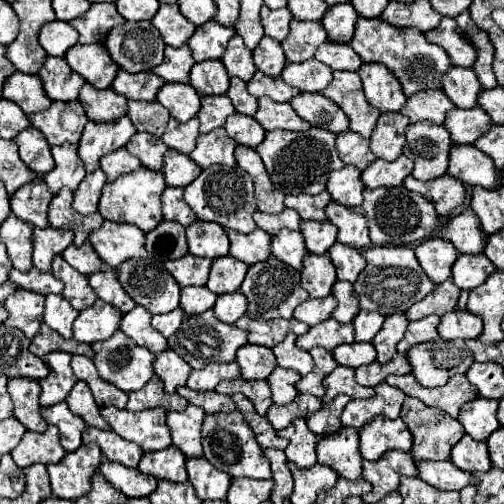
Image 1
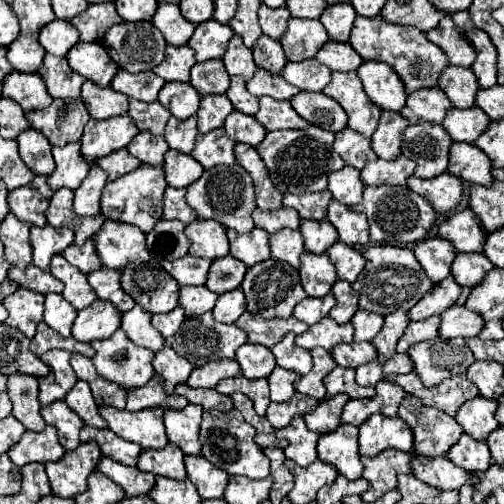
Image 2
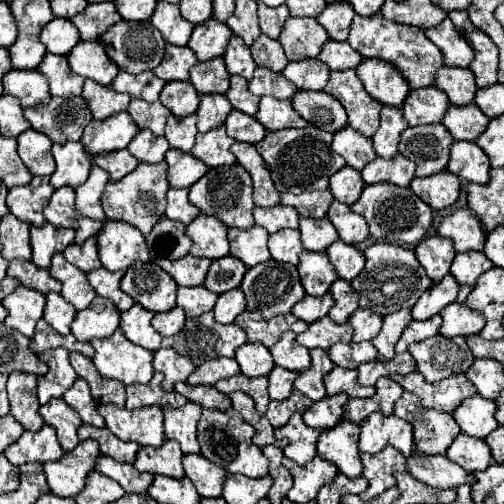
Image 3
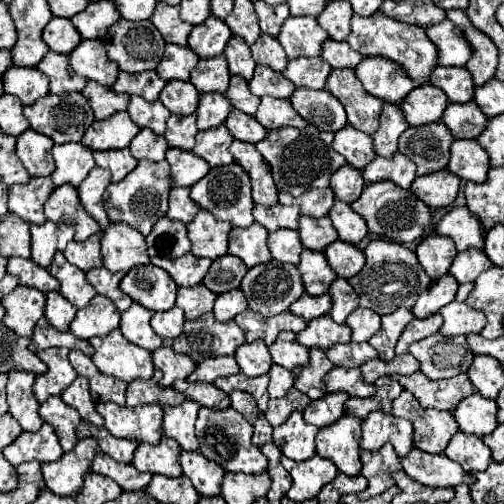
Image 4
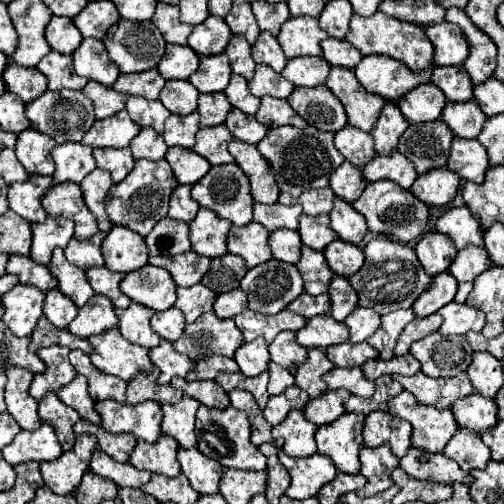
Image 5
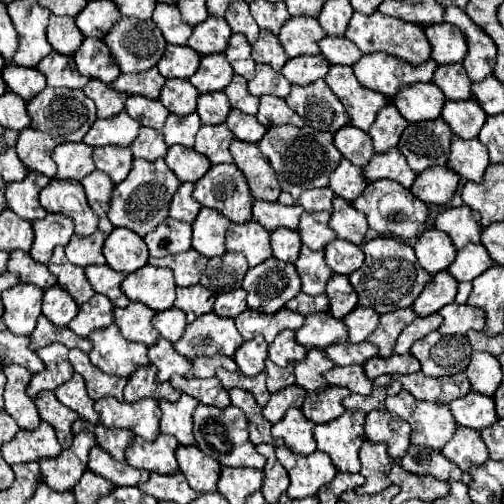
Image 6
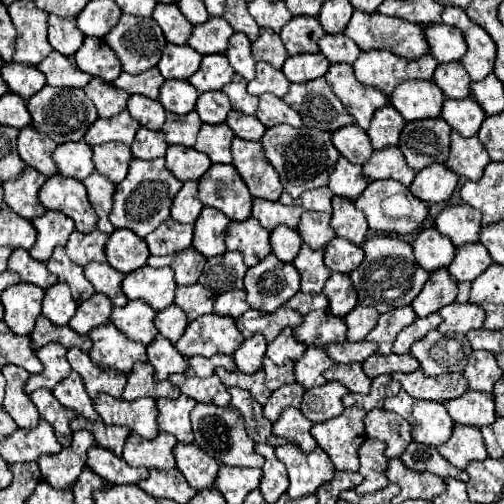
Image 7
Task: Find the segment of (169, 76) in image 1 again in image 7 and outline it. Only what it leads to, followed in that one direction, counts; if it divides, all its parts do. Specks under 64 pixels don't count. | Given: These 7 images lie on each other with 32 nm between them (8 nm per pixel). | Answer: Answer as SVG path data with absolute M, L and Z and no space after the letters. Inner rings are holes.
M166 44L162 58L158 62L160 74L164 78L182 78L188 80L198 68L200 68L202 56L188 44L176 46L176 44Z

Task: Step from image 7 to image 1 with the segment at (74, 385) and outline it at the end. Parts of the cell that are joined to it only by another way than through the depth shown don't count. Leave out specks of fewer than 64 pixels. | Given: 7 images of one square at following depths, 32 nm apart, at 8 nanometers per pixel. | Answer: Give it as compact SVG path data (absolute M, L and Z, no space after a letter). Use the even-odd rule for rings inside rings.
M78 382L78 384L70 390L70 394L68 394L68 398L66 398L66 404L68 404L70 410L72 410L74 414L78 414L88 426L94 426L94 428L100 428L100 430L110 430L110 424L100 416L100 408L96 406L88 384Z

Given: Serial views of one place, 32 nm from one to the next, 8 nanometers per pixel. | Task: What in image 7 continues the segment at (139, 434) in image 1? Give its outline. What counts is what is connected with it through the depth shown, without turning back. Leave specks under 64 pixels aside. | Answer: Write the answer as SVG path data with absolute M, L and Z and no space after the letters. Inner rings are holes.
M102 392L92 402L94 402L94 410L100 414L104 424L126 426L138 432L146 440L158 436L158 424L156 424L158 410L154 398L136 398L128 402Z

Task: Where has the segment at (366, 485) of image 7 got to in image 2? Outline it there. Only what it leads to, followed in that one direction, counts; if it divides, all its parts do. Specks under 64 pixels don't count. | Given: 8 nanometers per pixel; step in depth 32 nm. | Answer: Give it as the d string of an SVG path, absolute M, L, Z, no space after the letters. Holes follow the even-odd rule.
M394 448L380 452L380 456L362 456L364 464L362 476L370 482L370 488L360 498L364 502L372 502L378 500L384 492L396 488L398 474L412 474L410 460L412 454L398 452Z

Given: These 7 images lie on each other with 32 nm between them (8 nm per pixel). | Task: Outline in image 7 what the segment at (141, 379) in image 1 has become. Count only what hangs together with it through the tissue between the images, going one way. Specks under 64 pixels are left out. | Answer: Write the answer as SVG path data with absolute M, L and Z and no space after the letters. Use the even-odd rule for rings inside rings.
M102 324L90 332L94 342L88 352L96 364L104 368L114 368L120 372L130 372L134 362L146 362L146 346L124 336L114 324Z

